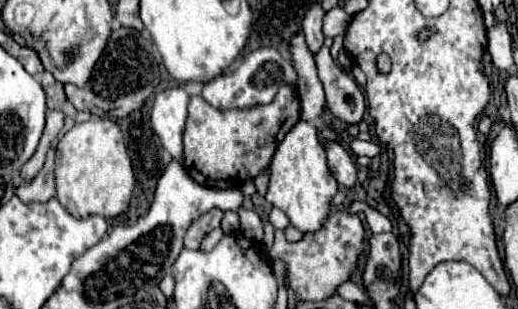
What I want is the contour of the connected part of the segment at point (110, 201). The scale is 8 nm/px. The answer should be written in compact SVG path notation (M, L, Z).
M110 119L74 125L56 147L56 197L74 217L100 215L104 219L124 213L134 191L134 171L120 127Z

